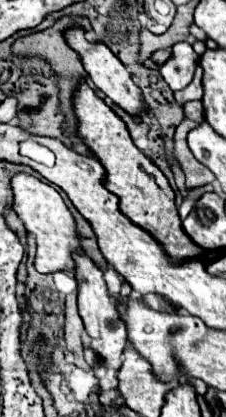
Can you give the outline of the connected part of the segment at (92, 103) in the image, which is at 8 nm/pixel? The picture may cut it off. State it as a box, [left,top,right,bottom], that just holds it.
[72,79,206,259]

